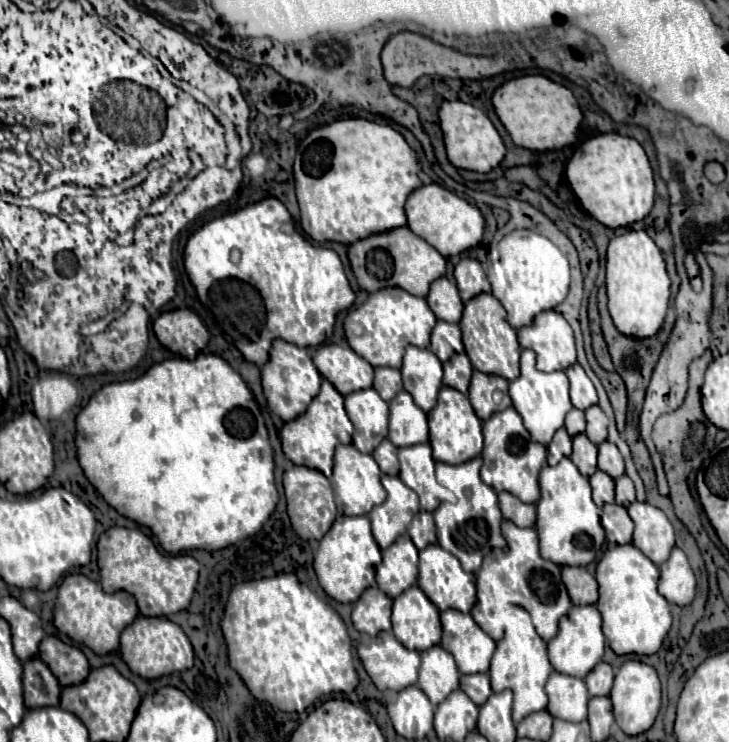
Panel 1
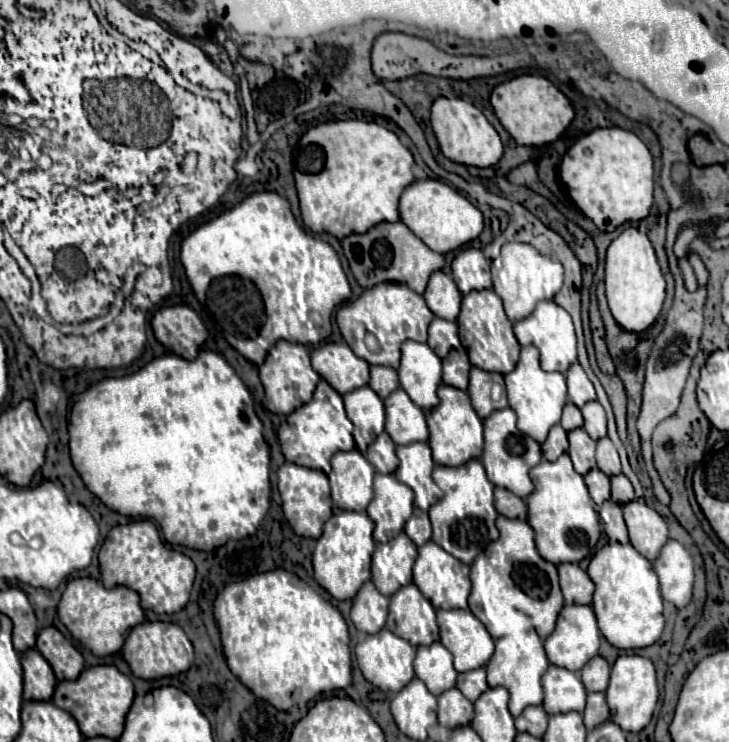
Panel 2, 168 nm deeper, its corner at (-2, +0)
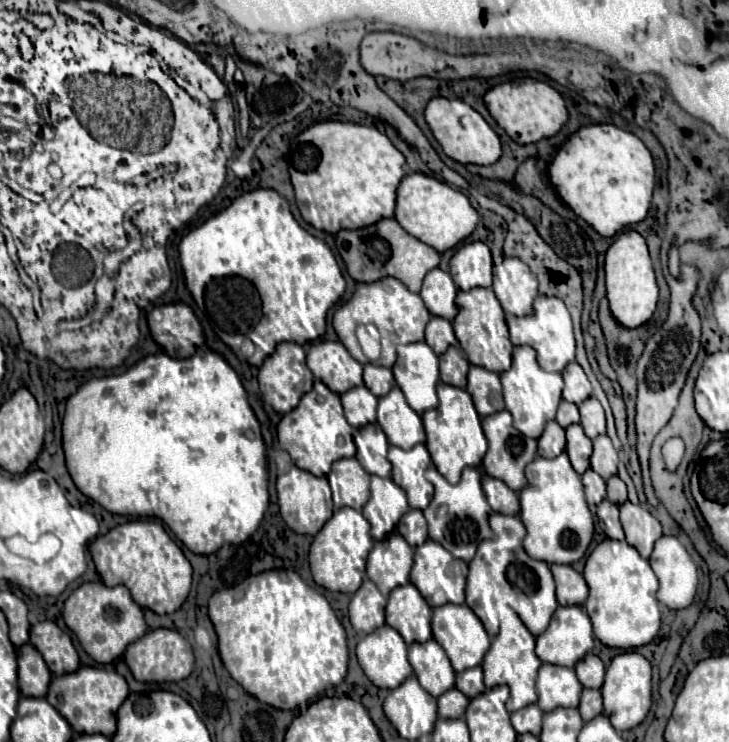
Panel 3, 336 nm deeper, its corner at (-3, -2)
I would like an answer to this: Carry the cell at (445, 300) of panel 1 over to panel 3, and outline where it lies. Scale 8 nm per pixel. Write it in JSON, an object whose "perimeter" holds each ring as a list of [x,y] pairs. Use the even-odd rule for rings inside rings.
{"perimeter":[[[439,267],[431,269],[425,275],[419,295],[425,301],[425,307],[429,309],[431,315],[437,315],[437,317],[443,317],[449,321],[457,315],[457,307],[455,307],[457,287],[455,287],[451,275],[441,271]]]}

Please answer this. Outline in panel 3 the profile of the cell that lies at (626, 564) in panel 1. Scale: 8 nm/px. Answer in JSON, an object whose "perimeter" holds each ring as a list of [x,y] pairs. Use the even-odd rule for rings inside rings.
{"perimeter":[[[605,539],[587,557],[583,575],[589,587],[585,611],[593,623],[595,637],[603,645],[633,649],[653,641],[661,627],[661,611],[655,599],[659,581],[647,559],[643,559],[625,541]]]}

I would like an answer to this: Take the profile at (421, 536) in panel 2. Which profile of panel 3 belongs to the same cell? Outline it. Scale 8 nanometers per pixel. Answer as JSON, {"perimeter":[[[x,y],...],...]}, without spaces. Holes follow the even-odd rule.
{"perimeter":[[[409,509],[397,523],[397,531],[411,547],[419,547],[427,539],[427,521],[419,509]]]}

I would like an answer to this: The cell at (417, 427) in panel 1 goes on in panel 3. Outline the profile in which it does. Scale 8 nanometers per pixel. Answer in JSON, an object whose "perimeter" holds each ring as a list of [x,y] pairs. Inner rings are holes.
{"perimeter":[[[393,387],[387,395],[379,397],[377,423],[385,431],[387,441],[401,449],[411,449],[425,441],[421,417],[409,407],[399,387]]]}

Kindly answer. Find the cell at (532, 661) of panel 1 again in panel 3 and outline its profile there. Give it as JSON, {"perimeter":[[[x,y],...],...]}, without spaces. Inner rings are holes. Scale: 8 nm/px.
{"perimeter":[[[509,611],[499,625],[499,633],[491,641],[491,647],[481,663],[483,675],[485,675],[485,687],[495,687],[495,685],[507,685],[511,695],[507,701],[507,711],[519,711],[531,703],[537,701],[537,691],[535,691],[535,679],[537,671],[541,667],[539,657],[535,655],[535,637],[527,631],[523,621]]]}

